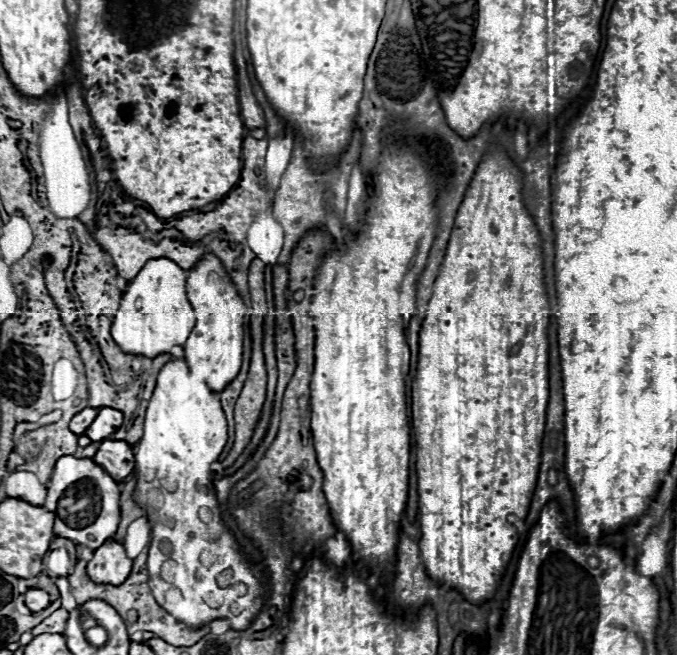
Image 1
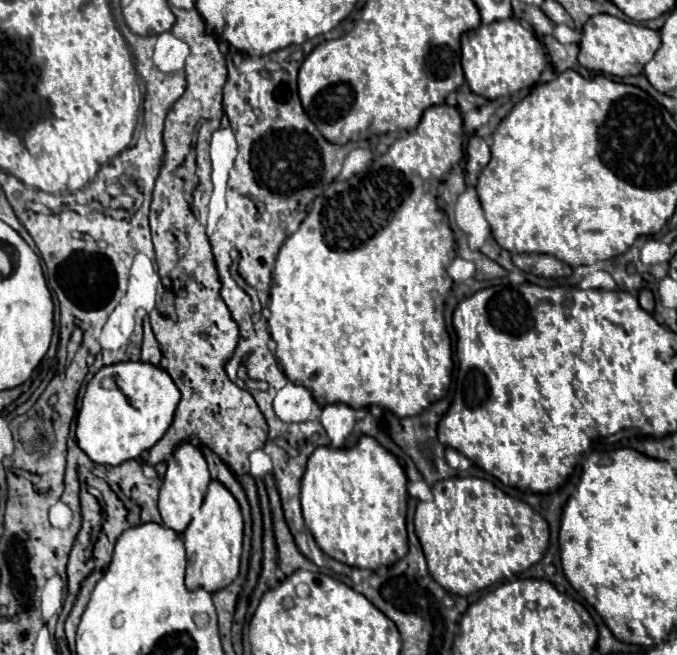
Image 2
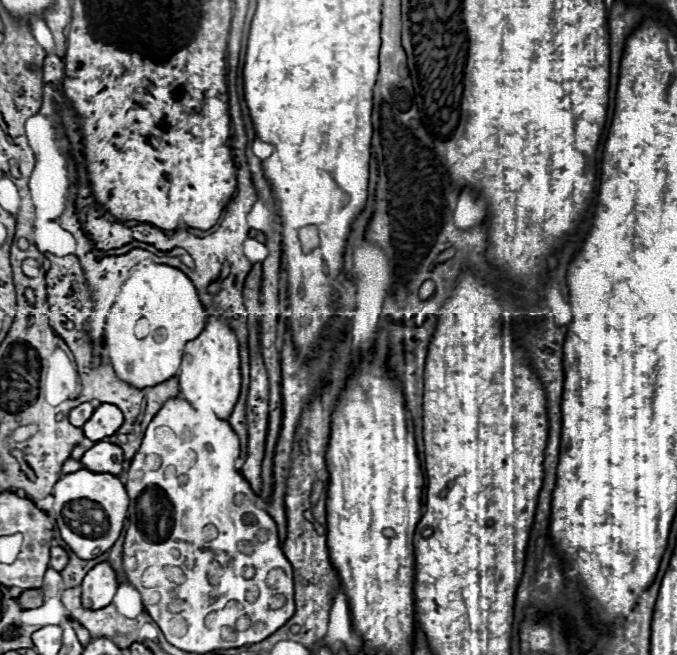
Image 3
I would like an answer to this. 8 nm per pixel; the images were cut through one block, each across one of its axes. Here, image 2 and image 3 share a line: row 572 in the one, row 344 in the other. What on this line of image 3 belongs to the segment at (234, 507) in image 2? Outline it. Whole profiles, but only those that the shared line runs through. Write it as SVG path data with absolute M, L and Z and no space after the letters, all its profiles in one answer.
M218 310L208 312L204 332L190 340L184 348L180 366L180 396L194 408L210 408L220 420L228 420L240 394L240 356L238 340L224 318L216 316Z

